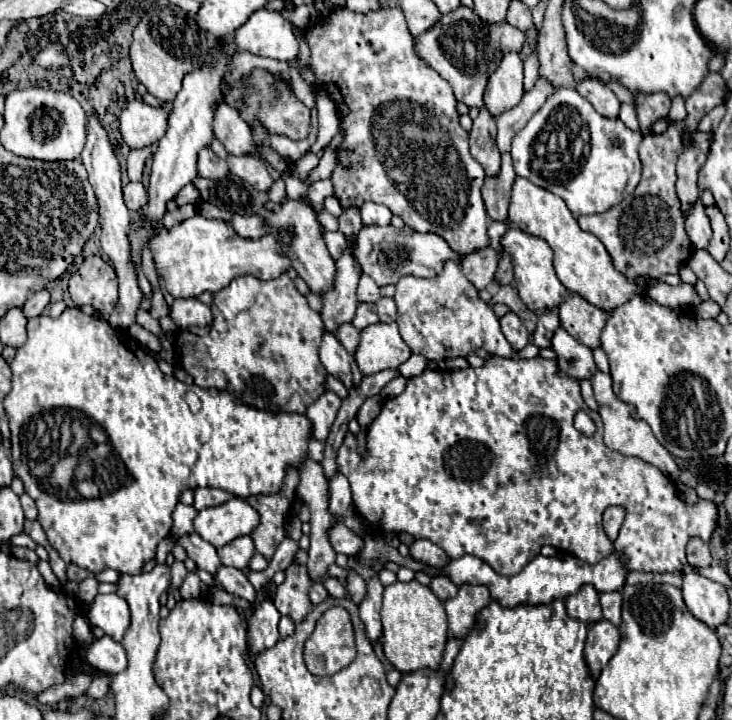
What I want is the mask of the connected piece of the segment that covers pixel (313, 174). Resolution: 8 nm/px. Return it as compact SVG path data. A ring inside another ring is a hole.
M324 151L324 155L318 159L318 165L308 173L308 177L306 177L304 183L312 185L316 181L330 179L334 167L336 167L336 151Z

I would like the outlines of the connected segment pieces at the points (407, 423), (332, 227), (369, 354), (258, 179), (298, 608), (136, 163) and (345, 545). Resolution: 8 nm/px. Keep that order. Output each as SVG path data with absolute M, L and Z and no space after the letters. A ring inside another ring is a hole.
M490 357L480 369L474 367L466 367L466 369L458 369L458 371L434 371L434 369L426 369L422 375L410 377L406 383L406 389L398 395L392 397L388 401L382 403L382 411L378 413L378 417L370 423L368 427L368 435L366 435L366 457L360 455L356 437L352 433L346 433L342 445L338 447L338 473L342 473L352 489L352 501L354 501L354 509L360 515L360 519L366 525L372 527L380 527L384 533L410 533L414 539L428 539L432 543L436 543L438 547L442 547L448 557L458 559L462 555L474 555L480 557L482 561L486 561L496 573L500 575L518 575L522 571L522 567L532 561L538 553L542 545L552 545L552 547L560 547L566 553L576 555L578 559L586 561L586 563L598 563L600 559L612 555L612 553L620 553L628 559L626 569L634 569L634 571L642 571L642 573L670 573L670 571L680 571L686 567L686 543L692 537L702 537L704 541L710 539L714 527L716 527L716 505L712 501L704 501L700 499L696 505L686 505L678 493L674 483L654 465L644 463L638 457L624 457L618 451L608 449L602 443L602 423L596 411L592 411L582 395L580 395L580 383L576 379L564 379L558 375L558 365L554 359L542 359L542 357L534 357L534 359L504 359L504 357ZM576 411L586 411L594 423L596 423L596 433L592 437L582 435L576 427L574 427L574 415ZM610 505L622 505L628 509L626 519L620 527L620 535L616 541L610 541L608 535L604 533L602 527L602 513L606 511L606 507Z
M324 207L318 211L317 220L322 223L322 227L324 227L326 231L338 231L338 221L336 221Z
M374 323L362 329L354 357L362 375L374 375L384 369L396 369L410 353L412 351L400 337L396 323Z
M230 155L228 157L228 167L230 167L232 175L236 175L242 181L250 183L258 191L268 191L272 187L272 183L274 183L274 179L270 177L264 163L260 159L256 159L256 157L250 157L250 155L234 157L234 155Z
M292 563L286 569L286 581L276 589L274 605L282 615L288 615L294 623L302 623L310 613L310 577L304 565Z
M134 149L130 155L128 155L128 177L130 181L140 181L142 179L142 167L144 167L144 161L146 161L146 155L142 149Z
M338 521L334 527L330 527L330 543L332 543L332 549L336 553L344 553L344 555L356 555L362 547L364 547L364 541L354 535L350 529L346 529L346 525L342 521Z

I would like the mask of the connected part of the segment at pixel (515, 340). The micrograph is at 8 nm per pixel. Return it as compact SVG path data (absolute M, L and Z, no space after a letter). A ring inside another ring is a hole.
M508 311L502 319L500 319L500 325L502 325L502 333L504 337L508 339L508 343L512 345L512 349L524 349L530 341L530 333L526 331L526 327L522 325L522 321L518 319L516 313Z

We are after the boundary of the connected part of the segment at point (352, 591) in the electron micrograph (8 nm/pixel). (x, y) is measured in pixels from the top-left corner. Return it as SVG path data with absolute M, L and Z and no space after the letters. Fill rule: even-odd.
M350 571L348 577L346 577L346 591L350 595L350 599L360 605L360 601L364 599L366 595L366 581L356 573L356 571Z

